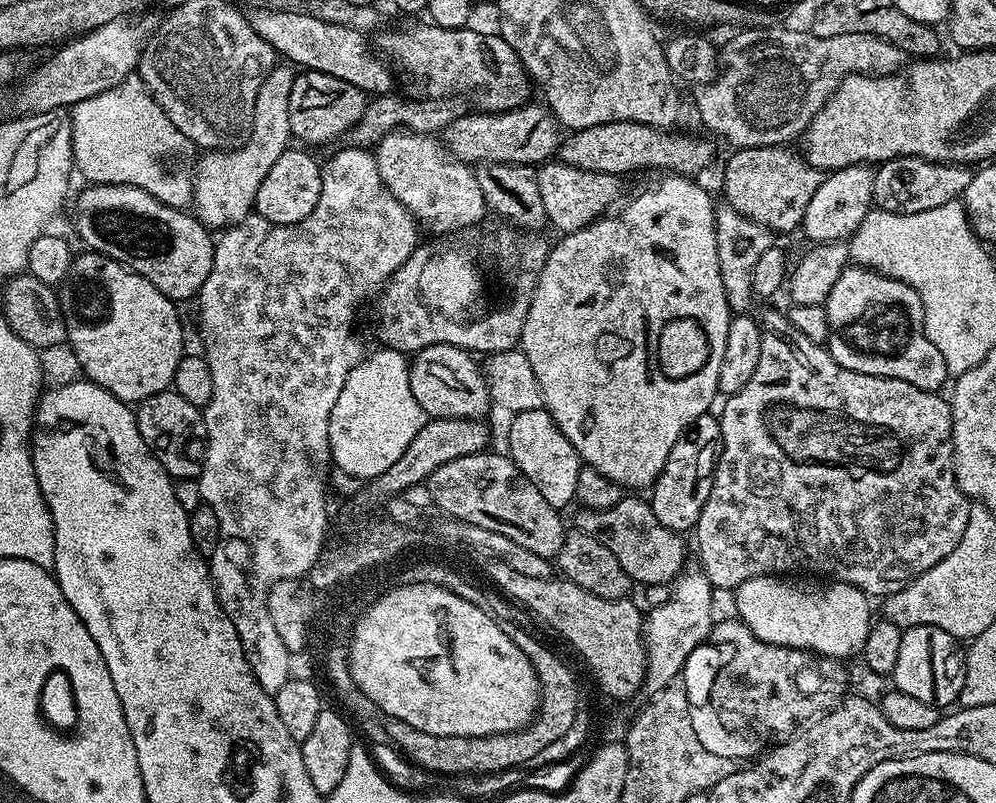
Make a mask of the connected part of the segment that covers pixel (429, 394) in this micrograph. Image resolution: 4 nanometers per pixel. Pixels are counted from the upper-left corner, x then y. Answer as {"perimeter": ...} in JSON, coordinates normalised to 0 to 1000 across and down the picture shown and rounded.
{"perimeter":[[[441,428],[428,431],[413,445],[410,469],[412,486],[420,506],[424,506],[427,519],[435,523],[444,521],[468,521],[480,523],[489,519],[492,499],[490,476],[486,472],[485,457],[478,453],[479,445],[460,431]]]}

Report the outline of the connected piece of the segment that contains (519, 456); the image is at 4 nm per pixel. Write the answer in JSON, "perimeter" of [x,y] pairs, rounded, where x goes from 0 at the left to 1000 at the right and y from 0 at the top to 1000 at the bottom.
{"perimeter":[[[549,508],[520,513],[513,523],[514,529],[510,533],[509,567],[513,569],[520,585],[540,608],[552,630],[566,635],[570,626],[573,629],[578,621],[580,590],[584,582],[581,565],[568,545],[568,540],[564,540]]]}

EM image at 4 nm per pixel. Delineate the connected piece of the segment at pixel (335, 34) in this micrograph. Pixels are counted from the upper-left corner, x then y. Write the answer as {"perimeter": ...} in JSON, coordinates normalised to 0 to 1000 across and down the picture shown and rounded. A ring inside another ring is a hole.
{"perimeter":[[[259,10],[250,14],[248,21],[255,40],[261,47],[265,47],[278,68],[284,73],[286,70],[287,73],[294,75],[289,77],[296,81],[298,86],[331,92],[331,97],[343,97],[343,102],[351,102],[359,107],[359,112],[374,121],[389,120],[395,113],[394,90],[390,86],[391,76],[381,75],[373,66],[373,60],[369,56],[370,46],[366,41],[347,32],[328,30],[320,19],[311,20],[307,15]]]}

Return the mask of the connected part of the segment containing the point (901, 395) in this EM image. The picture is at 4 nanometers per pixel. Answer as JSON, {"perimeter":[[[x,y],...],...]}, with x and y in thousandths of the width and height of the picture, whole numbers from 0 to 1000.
{"perimeter":[[[771,389],[762,395],[761,402],[767,415],[760,460],[743,488],[726,499],[727,509],[721,513],[725,535],[723,574],[719,578],[713,620],[709,620],[709,630],[705,630],[705,640],[701,640],[697,659],[697,687],[703,691],[701,705],[711,716],[711,724],[719,735],[738,735],[753,720],[795,715],[791,712],[808,707],[811,712],[824,712],[831,717],[827,720],[838,720],[844,727],[856,727],[876,745],[894,742],[913,722],[950,695],[950,690],[962,680],[970,660],[974,624],[962,605],[956,579],[956,504],[949,494],[947,498],[947,492],[914,481],[914,476],[861,466],[841,456],[830,432],[813,426],[813,421],[809,421],[789,397],[788,390],[786,394],[783,389]]]}

